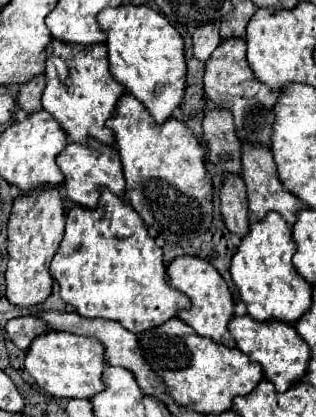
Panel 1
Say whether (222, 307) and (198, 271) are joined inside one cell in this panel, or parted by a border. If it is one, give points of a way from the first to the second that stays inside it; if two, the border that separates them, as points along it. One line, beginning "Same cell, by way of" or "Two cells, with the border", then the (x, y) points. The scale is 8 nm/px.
Same cell, by way of (215, 297), (203, 280)

